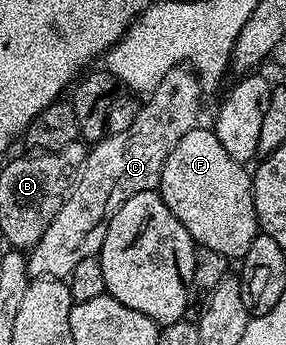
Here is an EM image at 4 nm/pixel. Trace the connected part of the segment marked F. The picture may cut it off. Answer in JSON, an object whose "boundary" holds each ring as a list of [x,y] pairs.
{"boundary":[[[198,126],[187,130],[187,134],[179,138],[175,150],[171,150],[171,154],[167,154],[163,161],[159,191],[167,210],[171,210],[171,214],[175,214],[179,222],[183,222],[185,229],[193,235],[200,247],[215,250],[227,258],[240,258],[247,254],[247,246],[251,246],[251,242],[259,234],[250,169],[235,162],[235,158],[231,158],[231,154],[223,150],[223,142],[219,142],[212,127]]]}

